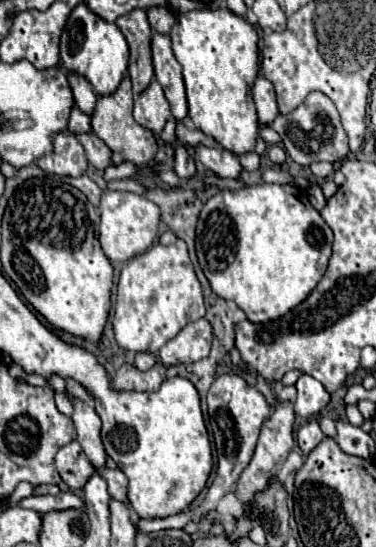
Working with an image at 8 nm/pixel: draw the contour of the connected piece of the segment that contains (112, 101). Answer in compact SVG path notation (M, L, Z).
M124 76L118 90L112 96L100 96L94 116L92 116L92 132L96 136L100 136L106 146L112 150L114 154L114 164L122 164L122 162L132 162L138 168L146 166L150 160L154 160L158 144L154 134L148 128L142 128L140 124L134 122L132 118L132 88L130 88L130 78Z

